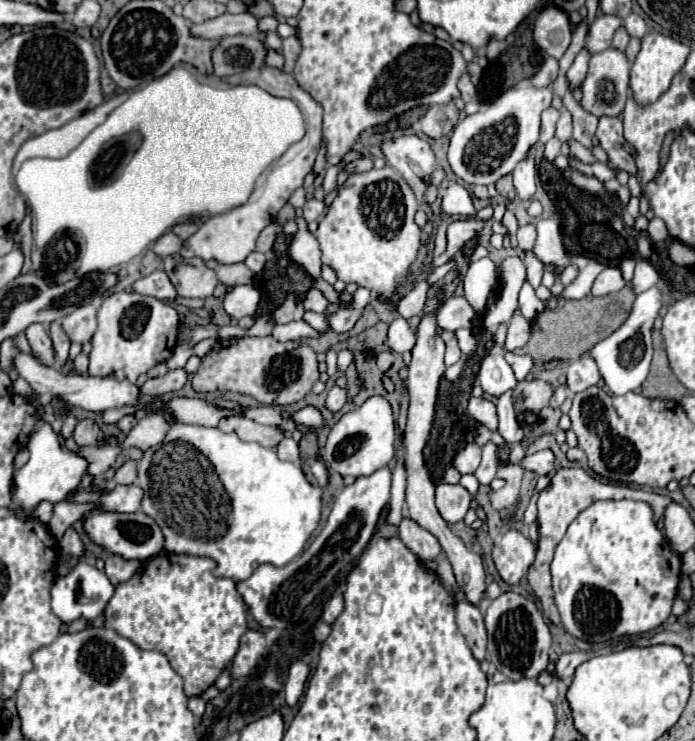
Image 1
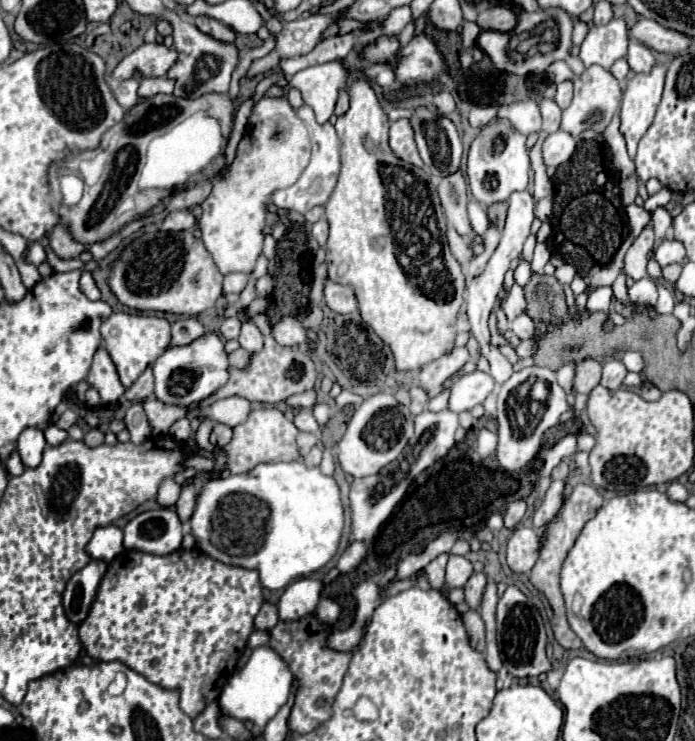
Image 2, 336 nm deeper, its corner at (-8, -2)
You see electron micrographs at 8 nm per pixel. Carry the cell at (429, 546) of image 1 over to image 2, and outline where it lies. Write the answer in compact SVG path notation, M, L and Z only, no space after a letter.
M473 572L471 578L467 580L465 584L465 602L477 610L479 608L479 602L481 602L481 596L483 596L483 590L485 590L485 584L487 584L487 576L483 572Z

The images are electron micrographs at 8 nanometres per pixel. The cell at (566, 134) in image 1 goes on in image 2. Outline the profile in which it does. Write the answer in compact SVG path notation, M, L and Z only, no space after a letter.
M557 130L553 134L549 134L543 142L543 160L547 166L559 166L563 162L567 162L573 152L575 152L575 138L565 132L565 130Z

